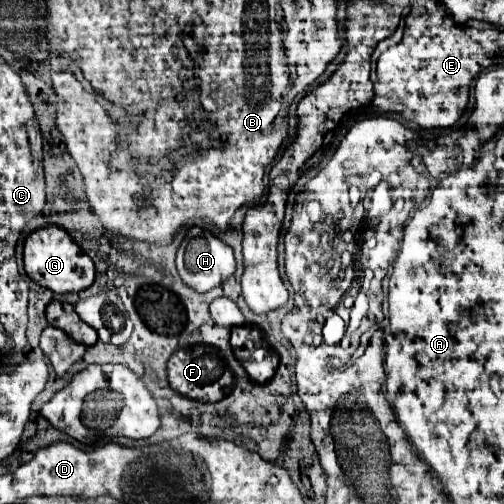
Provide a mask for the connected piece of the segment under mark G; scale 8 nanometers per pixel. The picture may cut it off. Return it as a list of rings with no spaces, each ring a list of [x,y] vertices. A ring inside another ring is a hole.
[[[50,225],[36,229],[28,235],[24,243],[24,269],[30,279],[54,293],[78,293],[94,283],[94,263],[92,259],[64,233],[64,229]],[[78,269],[84,269],[78,273]]]

